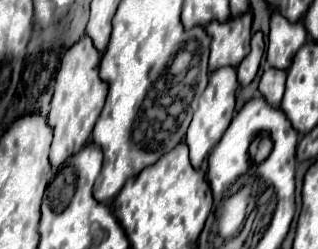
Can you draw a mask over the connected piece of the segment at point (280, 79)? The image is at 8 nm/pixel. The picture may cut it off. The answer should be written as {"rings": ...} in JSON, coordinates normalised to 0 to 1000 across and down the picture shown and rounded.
{"rings":[[[846,269],[827,285],[814,317],[814,365],[846,414],[858,414],[858,430],[877,430],[884,414],[884,390],[896,365],[896,309],[903,309],[903,285]]]}

